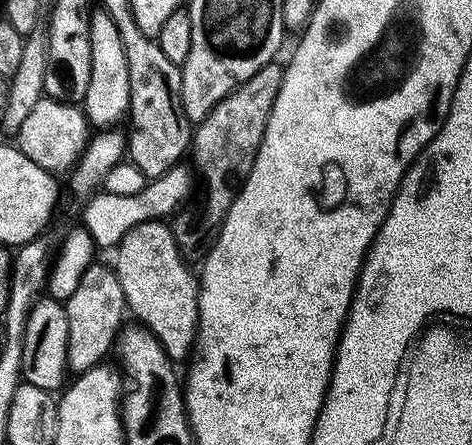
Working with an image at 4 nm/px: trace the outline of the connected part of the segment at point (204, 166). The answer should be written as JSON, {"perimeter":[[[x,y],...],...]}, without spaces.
{"perimeter":[[[274,61],[262,68],[262,72],[254,76],[254,80],[246,80],[246,84],[226,96],[226,100],[222,100],[222,104],[218,104],[218,108],[214,108],[214,112],[210,112],[210,116],[206,116],[206,120],[195,127],[190,162],[196,165],[194,170],[198,175],[199,185],[201,182],[208,187],[201,192],[200,199],[196,202],[196,214],[185,209],[177,213],[171,223],[173,236],[185,255],[192,256],[195,250],[203,251],[209,245],[210,239],[228,218],[237,194],[244,187],[244,181],[250,176],[264,143],[278,92],[282,92],[285,67],[280,65],[279,61]]]}

